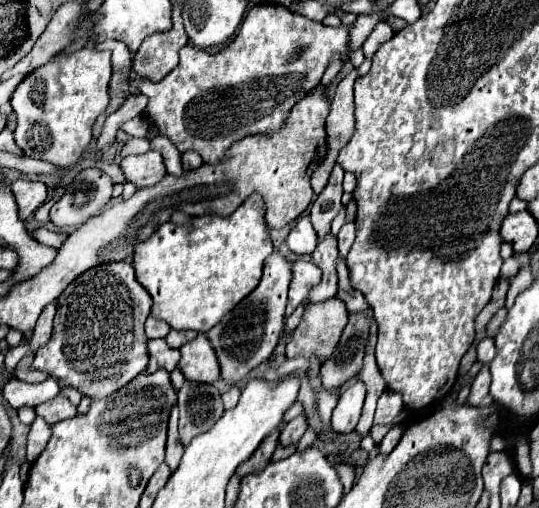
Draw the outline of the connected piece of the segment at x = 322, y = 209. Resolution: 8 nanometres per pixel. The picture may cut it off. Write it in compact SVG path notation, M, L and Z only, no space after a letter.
M335 165L325 191L311 205L309 217L311 217L311 223L313 223L319 239L325 239L329 235L331 223L343 207L343 203L341 203L341 195L343 195L341 181L343 181L343 169L339 165Z

